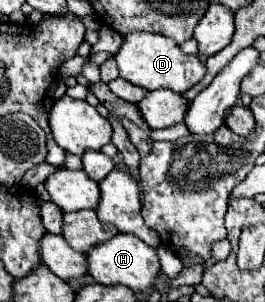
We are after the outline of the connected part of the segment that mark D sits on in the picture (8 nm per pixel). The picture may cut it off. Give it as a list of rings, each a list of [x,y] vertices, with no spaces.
[[[135,31],[125,35],[125,41],[119,53],[115,55],[115,61],[119,65],[119,77],[147,91],[167,87],[175,93],[185,93],[193,85],[197,85],[207,73],[205,63],[197,55],[185,55],[175,41],[169,41],[169,37],[157,33],[145,33],[145,31]]]

